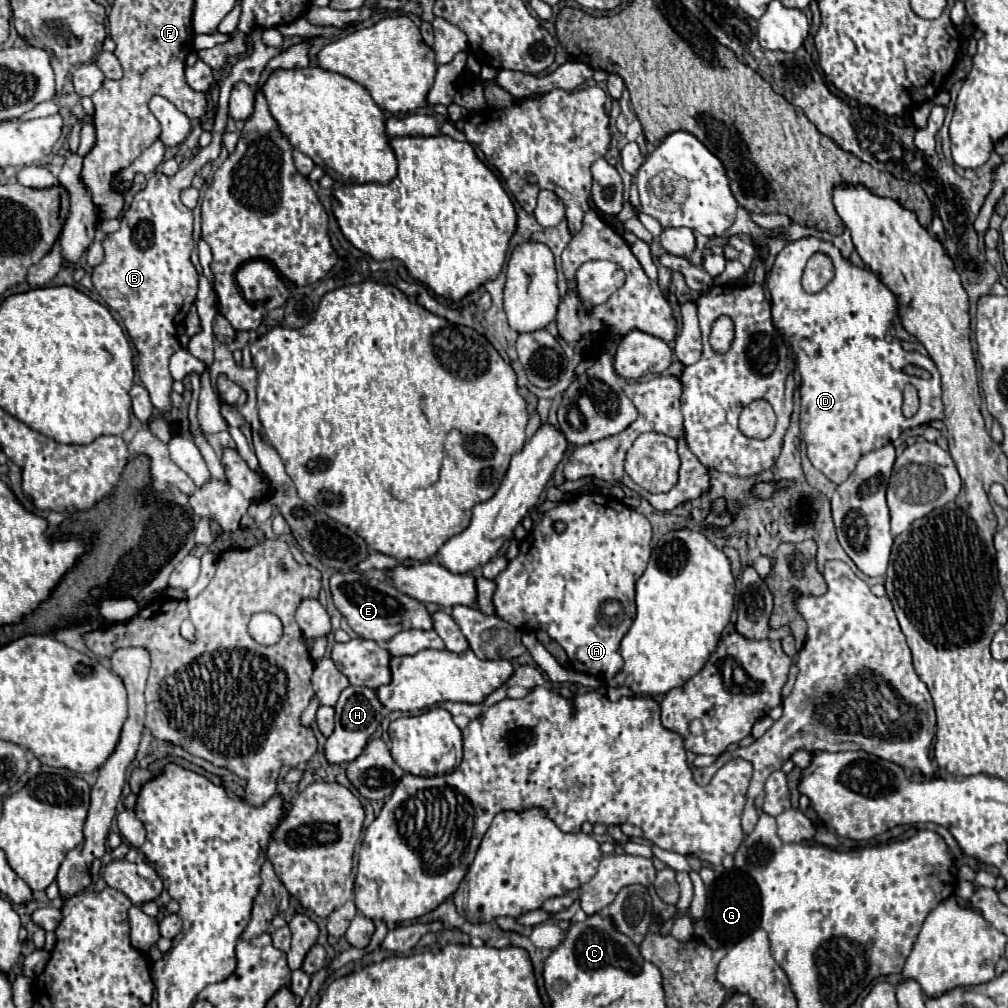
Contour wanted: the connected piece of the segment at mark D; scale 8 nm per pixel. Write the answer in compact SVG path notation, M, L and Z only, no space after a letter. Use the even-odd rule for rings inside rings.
M810 236L784 246L776 256L766 288L770 292L772 322L790 342L802 376L800 430L808 446L808 458L828 480L842 484L862 454L894 442L902 430L944 420L938 368L928 356L902 350L894 332L896 296L876 274L852 266L834 244ZM814 252L824 252L834 262L834 278L820 292L806 294L800 278ZM906 364L926 368L930 380L904 374ZM906 384L914 384L920 394L920 410L912 418L902 414L902 388Z

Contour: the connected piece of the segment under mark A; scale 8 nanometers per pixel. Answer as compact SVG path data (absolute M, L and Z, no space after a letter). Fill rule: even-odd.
M584 494L572 502L560 502L528 532L528 542L526 538L520 542L518 556L494 578L496 592L492 602L496 616L520 630L544 630L566 650L572 670L588 676L606 676L610 680L624 664L618 646L636 616L634 584L646 570L650 538L652 526L648 518L612 496ZM554 522L564 524L560 534L554 530Z

